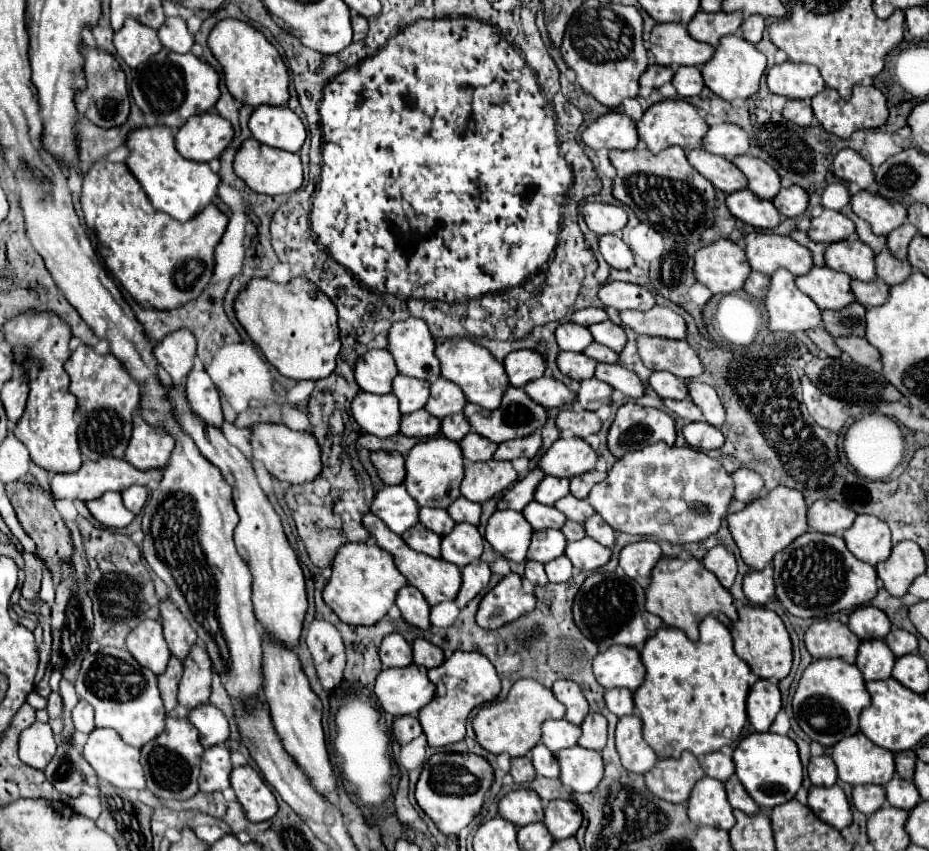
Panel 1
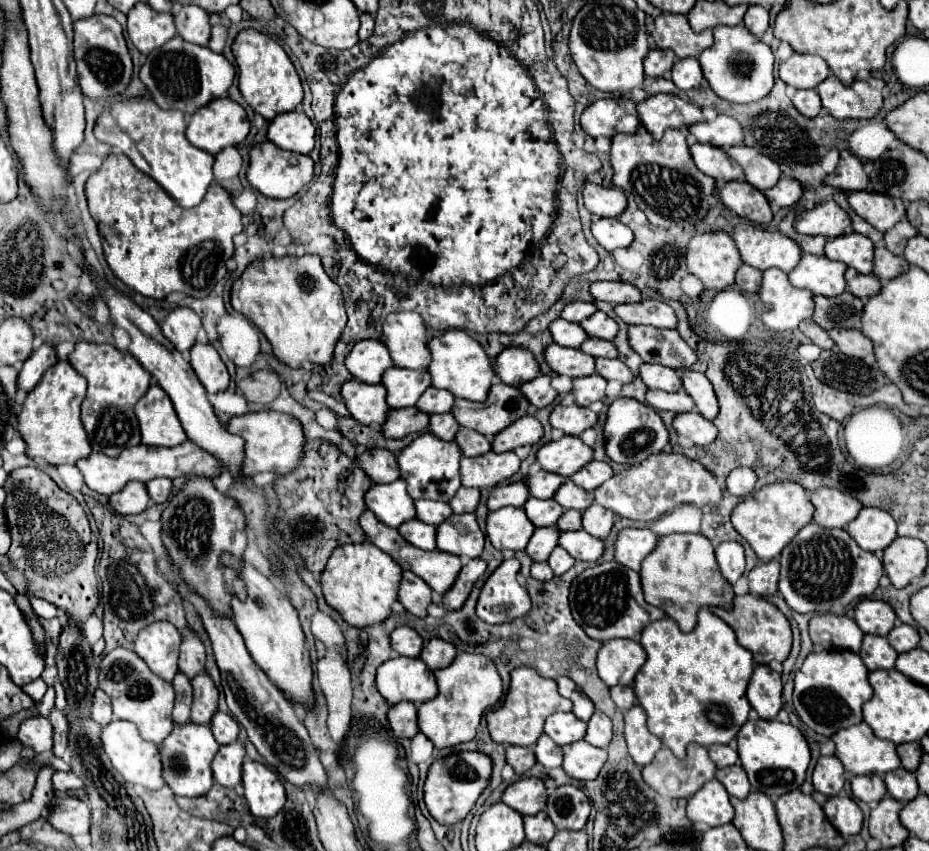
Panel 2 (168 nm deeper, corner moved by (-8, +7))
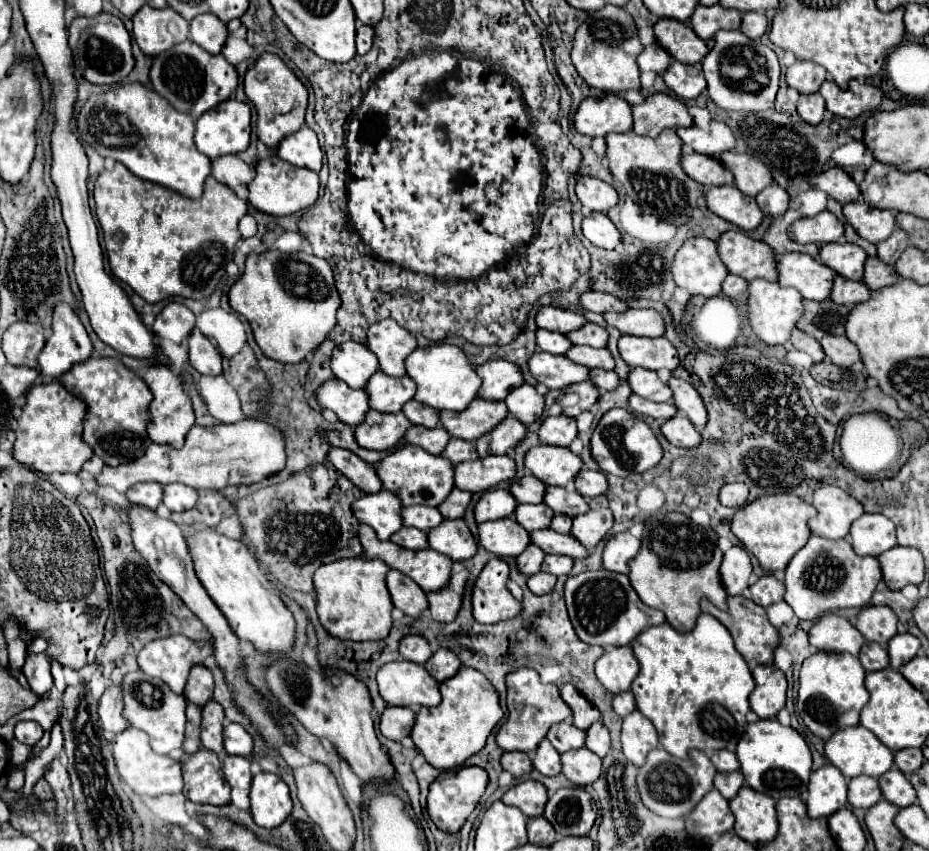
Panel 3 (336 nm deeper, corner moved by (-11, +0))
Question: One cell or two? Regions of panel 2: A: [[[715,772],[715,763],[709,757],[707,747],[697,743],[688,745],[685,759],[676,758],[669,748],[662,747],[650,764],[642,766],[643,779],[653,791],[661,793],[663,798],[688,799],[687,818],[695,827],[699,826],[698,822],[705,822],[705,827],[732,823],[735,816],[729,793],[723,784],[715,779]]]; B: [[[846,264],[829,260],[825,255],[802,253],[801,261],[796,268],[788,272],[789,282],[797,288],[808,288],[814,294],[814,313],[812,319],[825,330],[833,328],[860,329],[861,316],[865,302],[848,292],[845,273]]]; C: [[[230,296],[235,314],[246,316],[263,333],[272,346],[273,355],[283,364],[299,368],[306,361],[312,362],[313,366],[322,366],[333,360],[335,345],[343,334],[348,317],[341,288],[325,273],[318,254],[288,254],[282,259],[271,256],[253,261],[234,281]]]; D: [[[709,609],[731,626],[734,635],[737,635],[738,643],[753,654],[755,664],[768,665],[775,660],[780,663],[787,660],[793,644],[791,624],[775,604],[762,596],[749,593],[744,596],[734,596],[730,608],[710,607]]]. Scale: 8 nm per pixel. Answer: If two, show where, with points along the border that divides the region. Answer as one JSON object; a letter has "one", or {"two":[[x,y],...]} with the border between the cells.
{"A":{"two":[[714,779],[706,781],[688,799]]},"B":{"two":[[847,291],[845,290],[833,296],[814,295]]},"C":"one","D":"one"}

